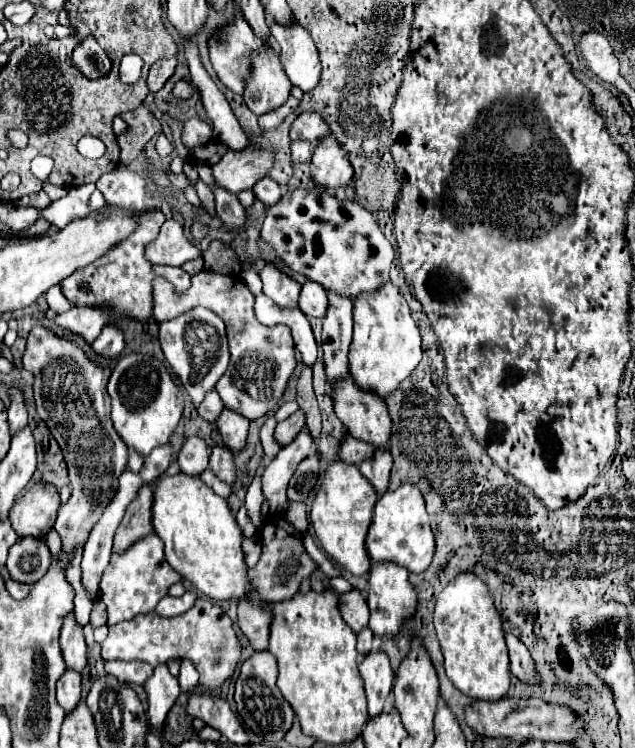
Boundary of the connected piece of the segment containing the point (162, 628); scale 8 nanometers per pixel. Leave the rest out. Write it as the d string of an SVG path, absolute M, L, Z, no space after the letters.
M197 599L195 607L185 615L171 619L157 617L155 611L149 615L137 615L137 619L117 623L109 627L109 635L101 645L101 655L105 661L111 659L137 659L147 661L151 667L167 663L169 659L191 659L201 673L199 683L207 689L219 687L235 669L241 657L241 645L233 627L233 621L223 611L223 607L209 599Z

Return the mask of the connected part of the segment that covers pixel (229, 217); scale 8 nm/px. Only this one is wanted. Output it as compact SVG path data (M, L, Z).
M211 187L211 191L215 195L215 211L223 219L227 229L243 227L247 217L245 217L245 209L239 203L237 195L231 195L231 191L225 191L219 187Z

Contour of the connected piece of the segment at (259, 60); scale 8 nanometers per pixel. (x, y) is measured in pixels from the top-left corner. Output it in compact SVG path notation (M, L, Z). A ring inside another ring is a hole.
M265 41L257 57L251 61L251 73L245 79L243 99L255 115L263 115L281 107L289 97L291 83L281 67L281 59L273 47L273 41Z

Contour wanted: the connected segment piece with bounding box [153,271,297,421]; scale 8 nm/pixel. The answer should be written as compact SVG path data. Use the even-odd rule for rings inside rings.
M201 271L201 273L193 275L191 287L183 293L175 293L173 285L167 279L157 277L153 281L153 317L159 323L173 319L197 305L215 311L225 321L231 359L229 359L229 367L227 367L225 375L217 381L215 389L217 389L219 397L223 399L225 407L239 411L241 415L245 415L251 421L265 417L267 413L273 411L273 407L277 407L279 399L285 393L287 381L293 375L293 369L297 365L295 343L293 343L289 327L261 325L253 313L253 299L255 299L255 295L247 289L247 285L241 281L241 277L219 275L213 271Z

